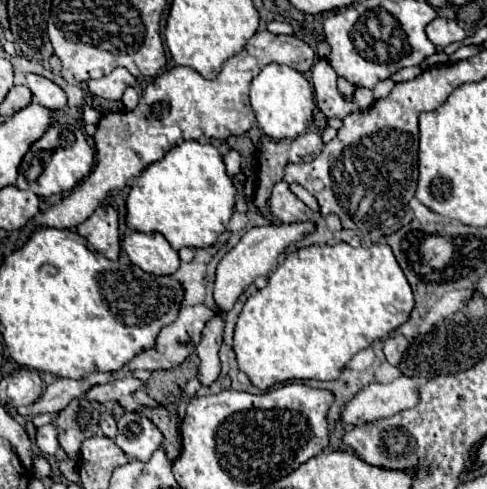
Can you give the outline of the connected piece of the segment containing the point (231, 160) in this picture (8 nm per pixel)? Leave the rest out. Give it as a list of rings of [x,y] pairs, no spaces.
[[[230,150],[230,152],[224,156],[224,163],[230,176],[234,176],[234,174],[237,174],[241,171],[240,155],[237,152],[234,152],[234,150]]]

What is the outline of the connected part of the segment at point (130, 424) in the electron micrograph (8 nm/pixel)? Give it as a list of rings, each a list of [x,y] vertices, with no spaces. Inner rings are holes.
[[[126,412],[118,420],[118,436],[114,442],[126,452],[126,456],[146,462],[152,458],[154,450],[160,448],[162,432],[146,416]]]

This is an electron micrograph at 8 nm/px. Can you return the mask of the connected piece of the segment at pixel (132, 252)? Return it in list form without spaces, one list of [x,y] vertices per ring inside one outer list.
[[[130,232],[124,236],[122,246],[130,256],[132,264],[142,268],[144,272],[166,276],[166,274],[174,274],[180,266],[178,252],[168,244],[168,240],[160,232],[152,232],[152,234]]]

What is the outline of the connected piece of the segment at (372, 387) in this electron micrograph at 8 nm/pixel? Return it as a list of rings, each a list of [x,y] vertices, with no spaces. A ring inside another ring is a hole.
[[[398,376],[388,384],[372,382],[362,388],[344,408],[340,418],[342,424],[358,426],[366,422],[374,422],[380,418],[390,418],[402,410],[408,410],[420,402],[418,384],[414,378]]]

